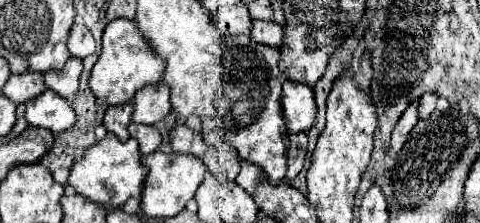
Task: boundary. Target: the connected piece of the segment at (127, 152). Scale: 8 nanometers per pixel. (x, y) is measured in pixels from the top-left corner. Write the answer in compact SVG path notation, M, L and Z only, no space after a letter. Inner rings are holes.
M106 135L100 143L94 143L84 157L74 163L68 185L82 197L98 203L98 205L112 205L122 207L130 197L140 197L142 183L146 177L146 169L140 163L138 143L130 137L128 141L118 141L116 135Z

